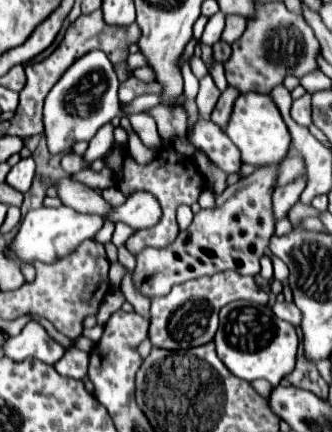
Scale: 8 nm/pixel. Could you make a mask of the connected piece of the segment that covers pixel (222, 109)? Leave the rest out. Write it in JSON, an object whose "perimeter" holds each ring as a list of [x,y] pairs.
{"perimeter":[[[227,87],[227,89],[221,93],[221,97],[219,97],[219,101],[217,101],[217,105],[215,105],[213,113],[211,113],[211,119],[213,119],[217,125],[221,125],[221,127],[227,125],[229,115],[231,115],[231,109],[233,109],[233,101],[235,101],[237,97],[239,97],[239,91],[237,91],[235,87]]]}

